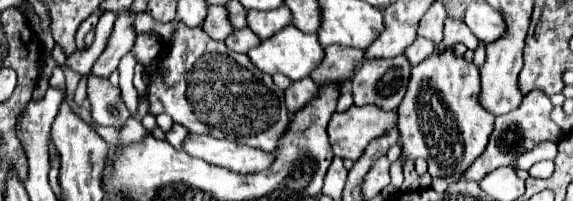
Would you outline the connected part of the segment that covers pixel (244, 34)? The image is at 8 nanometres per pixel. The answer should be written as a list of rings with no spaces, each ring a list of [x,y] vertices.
[[[240,29],[240,31],[234,31],[228,35],[226,39],[226,45],[238,53],[246,53],[248,49],[256,47],[260,43],[260,39],[256,39],[256,35],[252,35],[252,31],[248,29]]]

